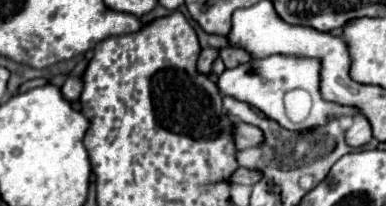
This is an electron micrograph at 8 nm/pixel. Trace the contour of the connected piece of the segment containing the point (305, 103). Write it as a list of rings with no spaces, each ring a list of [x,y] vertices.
[[[270,55],[258,61],[248,61],[234,69],[226,69],[218,79],[218,89],[222,95],[230,95],[260,109],[266,117],[274,119],[278,125],[290,131],[306,131],[322,127],[332,119],[342,115],[360,113],[358,107],[336,105],[320,95],[320,67],[322,63],[312,57],[294,55]]]

